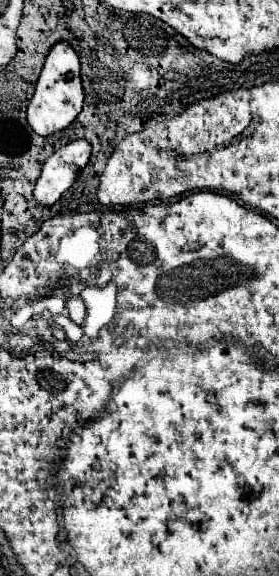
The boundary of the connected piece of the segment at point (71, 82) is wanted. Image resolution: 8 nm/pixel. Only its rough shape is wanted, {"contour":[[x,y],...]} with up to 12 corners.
{"contour":[[55,43],[27,123],[37,135],[63,131],[81,113],[77,51]]}

